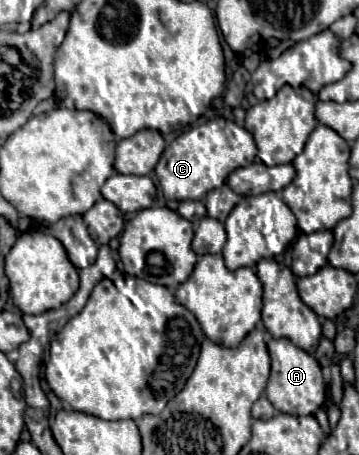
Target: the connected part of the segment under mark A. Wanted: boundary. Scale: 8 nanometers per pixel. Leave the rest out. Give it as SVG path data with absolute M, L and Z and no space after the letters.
M271 339L267 347L271 355L271 377L265 389L267 399L283 413L313 415L325 401L325 381L315 355L299 349L289 339Z

